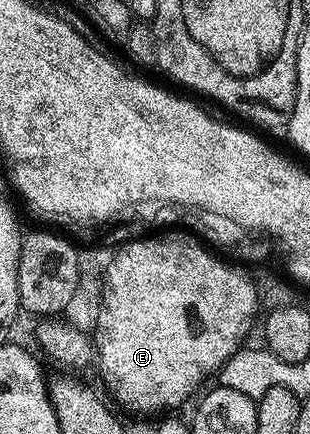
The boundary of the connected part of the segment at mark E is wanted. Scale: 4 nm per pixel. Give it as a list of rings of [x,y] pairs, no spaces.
[[[170,230],[166,232],[167,236],[149,236],[149,234],[143,235],[141,239],[136,239],[132,241],[128,241],[126,244],[123,244],[121,247],[117,249],[111,255],[110,262],[106,266],[106,271],[104,273],[104,279],[102,281],[102,290],[100,293],[100,303],[98,305],[98,323],[95,324],[94,330],[92,333],[92,343],[96,349],[96,364],[99,364],[102,367],[102,380],[106,383],[106,388],[110,391],[109,399],[113,401],[115,405],[119,404],[120,407],[123,408],[126,412],[162,412],[158,414],[166,414],[169,408],[178,408],[182,403],[185,402],[186,399],[189,398],[190,395],[193,394],[194,391],[197,390],[198,387],[201,386],[202,383],[205,382],[206,379],[213,377],[215,373],[217,373],[218,369],[222,367],[224,361],[227,360],[232,353],[237,352],[239,348],[243,347],[247,343],[246,335],[250,332],[250,327],[254,324],[254,315],[260,312],[259,307],[259,289],[256,287],[254,289],[254,284],[249,280],[248,277],[245,276],[242,272],[237,272],[236,269],[233,268],[230,264],[225,264],[222,260],[217,260],[216,257],[213,256],[212,253],[209,252],[208,249],[205,248],[202,244],[197,244],[196,241],[193,240],[195,237],[193,235],[187,234],[182,230]]]

